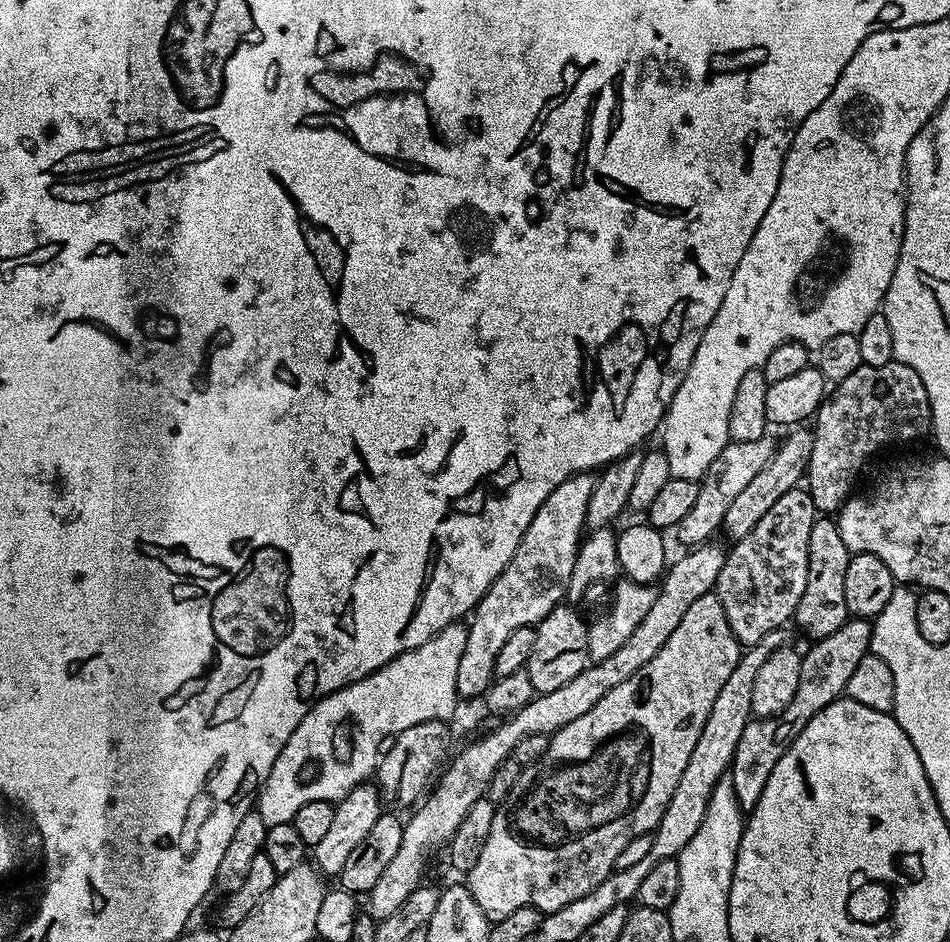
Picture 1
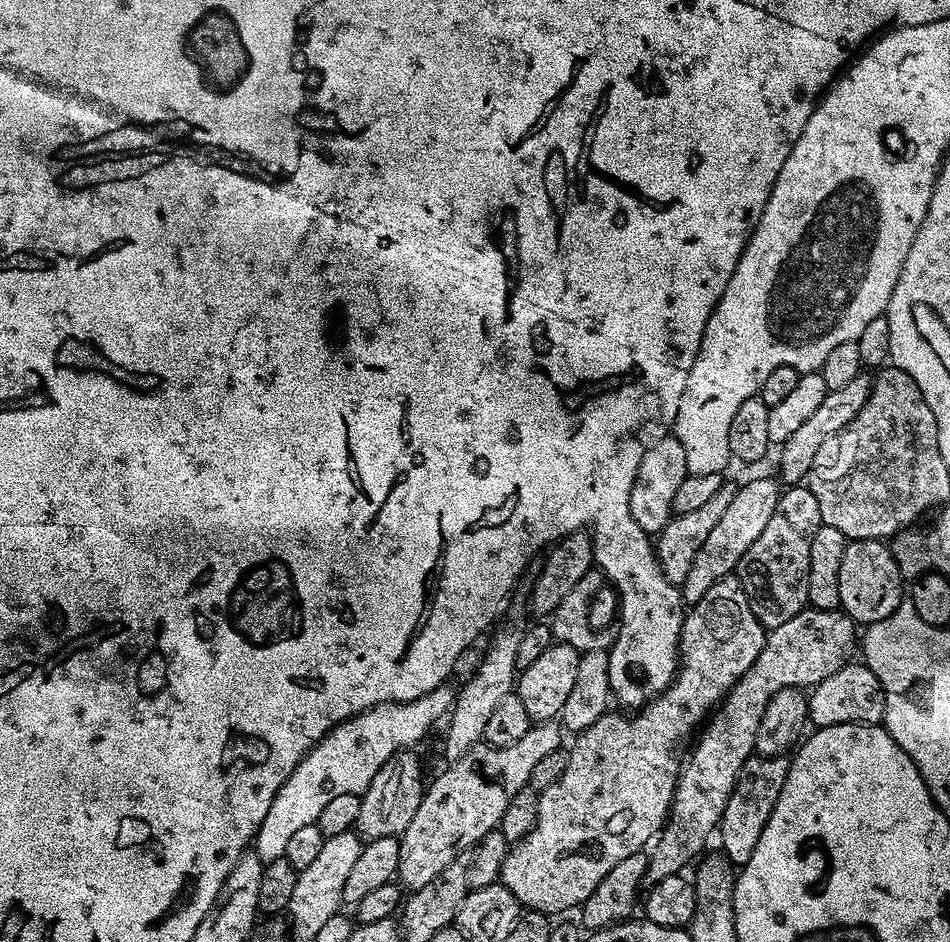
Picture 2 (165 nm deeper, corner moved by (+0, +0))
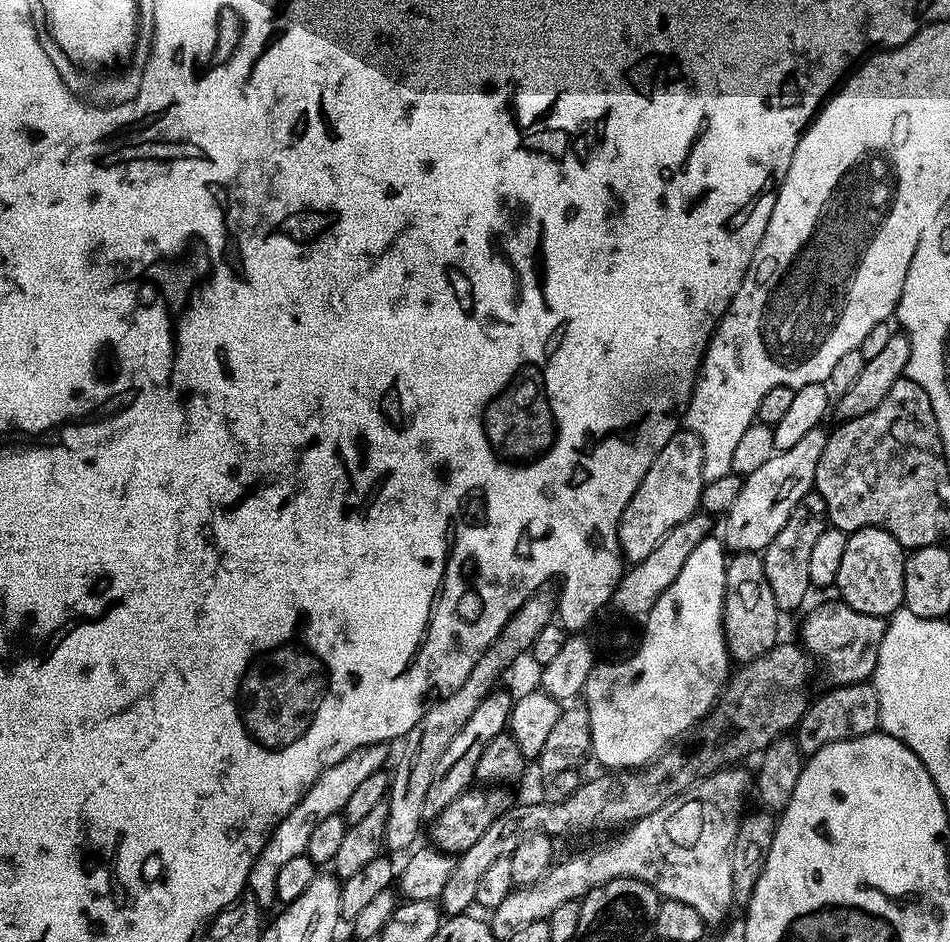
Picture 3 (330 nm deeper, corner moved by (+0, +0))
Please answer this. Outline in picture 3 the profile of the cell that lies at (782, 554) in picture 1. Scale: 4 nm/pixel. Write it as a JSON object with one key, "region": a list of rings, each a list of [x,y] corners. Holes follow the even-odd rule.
{"region":[[[813,490],[801,498],[798,506],[794,506],[794,514],[790,514],[786,526],[782,526],[774,542],[764,548],[766,582],[770,582],[770,594],[774,594],[774,602],[781,613],[787,614],[802,607],[810,593],[810,549],[826,527],[829,527],[826,502],[822,494]]]}

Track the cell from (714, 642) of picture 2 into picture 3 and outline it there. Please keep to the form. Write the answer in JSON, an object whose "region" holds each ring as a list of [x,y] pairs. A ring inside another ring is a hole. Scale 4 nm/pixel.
{"region":[[[735,553],[728,562],[724,595],[724,637],[729,657],[736,662],[747,662],[766,654],[766,650],[778,643],[776,627],[780,619],[782,616],[774,602],[774,594],[770,594],[770,582],[766,582],[763,555]]]}

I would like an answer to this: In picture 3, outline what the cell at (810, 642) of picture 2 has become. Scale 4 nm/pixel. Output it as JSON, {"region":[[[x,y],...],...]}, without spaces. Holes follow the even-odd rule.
{"region":[[[833,598],[818,605],[805,618],[798,640],[809,656],[824,663],[833,685],[858,684],[867,681],[876,668],[878,654],[882,650],[884,625],[881,617],[862,614],[843,600]]]}

